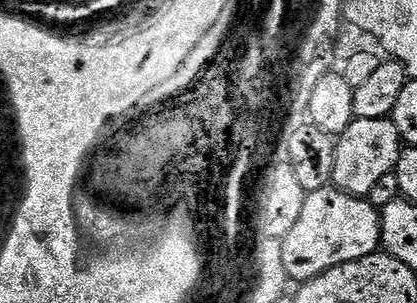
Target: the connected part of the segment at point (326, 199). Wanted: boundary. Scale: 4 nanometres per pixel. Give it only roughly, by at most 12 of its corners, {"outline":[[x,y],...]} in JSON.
{"outline":[[332,185],[305,196],[281,245],[307,283],[378,254],[380,210]]}

